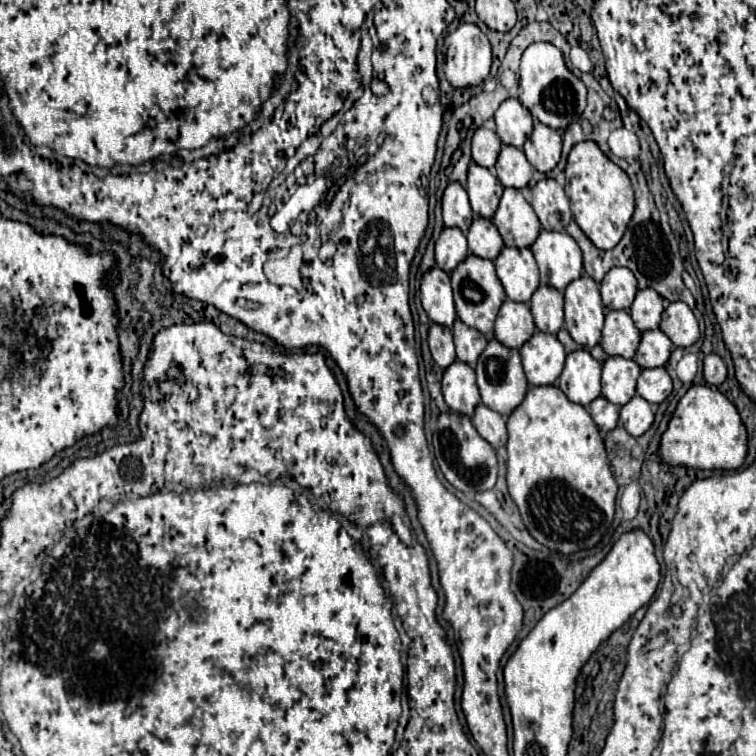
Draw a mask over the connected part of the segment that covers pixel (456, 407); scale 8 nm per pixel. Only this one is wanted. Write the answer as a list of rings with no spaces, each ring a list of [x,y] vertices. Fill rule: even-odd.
[[[457,361],[449,365],[443,373],[443,397],[453,413],[473,417],[475,407],[481,403],[473,367]]]

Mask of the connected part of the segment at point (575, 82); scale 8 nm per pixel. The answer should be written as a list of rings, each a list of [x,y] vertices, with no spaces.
[[[533,43],[525,49],[521,57],[521,79],[519,79],[519,101],[529,109],[531,117],[539,123],[565,131],[571,123],[577,123],[587,105],[587,89],[579,77],[575,77],[565,61],[561,51],[551,43]]]

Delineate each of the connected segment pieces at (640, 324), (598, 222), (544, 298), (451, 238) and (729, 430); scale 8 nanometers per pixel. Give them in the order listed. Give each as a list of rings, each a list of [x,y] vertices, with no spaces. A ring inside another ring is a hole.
[[[645,289],[645,291],[637,291],[635,301],[631,305],[631,317],[635,327],[645,333],[645,331],[653,331],[659,329],[661,323],[661,313],[663,313],[663,299],[657,295],[657,291],[653,289]]]
[[[593,141],[577,143],[571,149],[565,167],[565,177],[565,193],[571,201],[573,219],[597,249],[613,249],[621,241],[635,211],[633,187],[629,183],[629,177],[623,169],[609,161]]]
[[[539,285],[539,289],[533,293],[533,299],[529,301],[533,321],[537,331],[557,335],[557,331],[563,327],[563,293],[553,291],[553,287]]]
[[[445,227],[441,237],[435,243],[437,267],[451,275],[461,265],[461,261],[465,261],[467,255],[469,255],[469,249],[467,249],[465,235],[459,229]]]
[[[693,385],[679,401],[661,437],[661,459],[693,469],[739,469],[747,457],[747,431],[737,407],[709,385]]]

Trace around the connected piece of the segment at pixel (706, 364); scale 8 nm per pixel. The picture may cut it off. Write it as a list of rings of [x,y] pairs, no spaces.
[[[715,353],[707,355],[703,359],[703,373],[705,373],[705,381],[709,385],[721,385],[727,377],[727,371],[725,371],[725,365],[723,365],[723,359]]]

